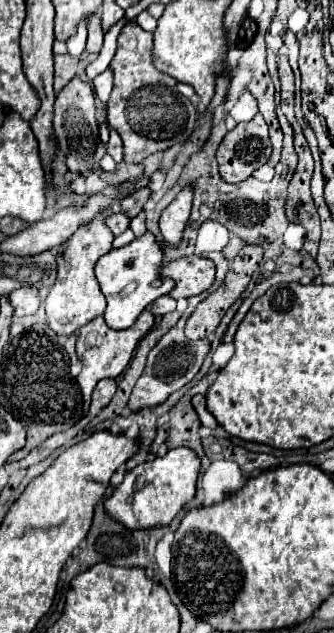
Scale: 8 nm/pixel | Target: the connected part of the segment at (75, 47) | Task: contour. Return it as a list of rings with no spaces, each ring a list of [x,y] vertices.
[[[84,16],[78,24],[78,30],[70,40],[66,40],[67,51],[75,57],[80,57],[86,47],[86,26],[88,26],[88,16]]]

